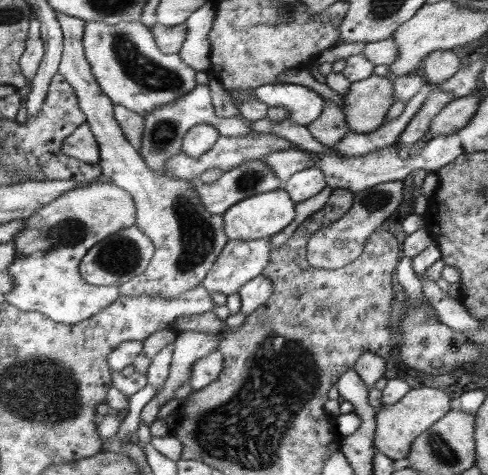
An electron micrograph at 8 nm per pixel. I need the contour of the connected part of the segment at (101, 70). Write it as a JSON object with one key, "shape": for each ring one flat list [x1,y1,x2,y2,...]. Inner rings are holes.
{"shape":[[133,21,108,27,104,22,84,25,83,49,103,94,145,117,153,109,169,105,196,89,196,72,177,54,161,53,150,29]]}

